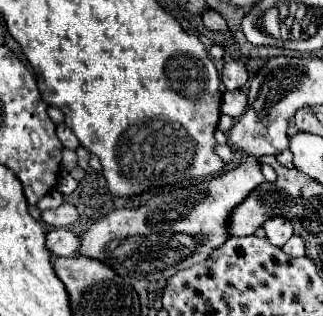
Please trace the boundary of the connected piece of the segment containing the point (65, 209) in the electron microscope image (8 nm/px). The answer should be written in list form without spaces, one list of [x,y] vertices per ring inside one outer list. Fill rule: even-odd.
[[[63,203],[61,207],[57,207],[57,209],[53,209],[53,211],[41,213],[41,219],[43,219],[49,227],[69,227],[71,223],[75,223],[75,221],[79,219],[79,213],[77,213],[75,205]]]

